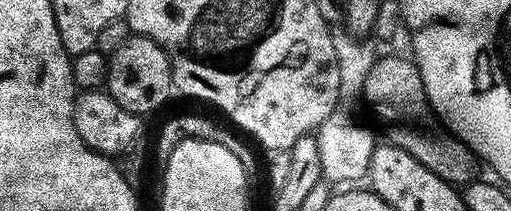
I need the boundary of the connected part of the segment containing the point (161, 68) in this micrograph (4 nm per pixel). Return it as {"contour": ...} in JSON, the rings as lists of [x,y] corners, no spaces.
{"contour":[[[130,35],[114,53],[108,54],[107,92],[127,111],[138,115],[153,113],[174,92],[169,57],[150,37]]]}

